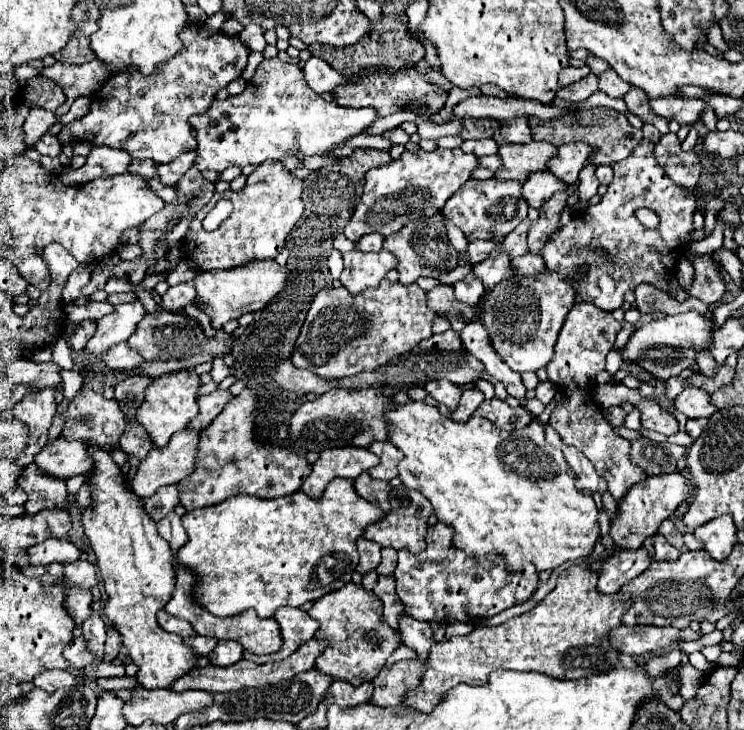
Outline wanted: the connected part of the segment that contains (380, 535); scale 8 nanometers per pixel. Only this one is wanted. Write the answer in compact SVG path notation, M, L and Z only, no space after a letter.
M400 484L398 488L392 488L390 504L392 504L392 510L380 522L374 522L372 526L368 526L364 530L364 536L372 542L378 542L380 546L390 546L394 550L406 548L412 554L420 554L426 548L428 518L432 514L432 506L430 506L428 498L418 494L418 490L408 490L406 486Z

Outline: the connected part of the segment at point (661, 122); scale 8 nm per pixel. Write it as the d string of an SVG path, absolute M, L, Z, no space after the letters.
M632 86L630 92L628 92L622 100L626 102L628 110L630 110L634 116L638 116L638 118L644 120L644 122L654 124L654 126L660 130L660 134L666 134L666 132L668 132L668 120L662 118L662 116L658 116L658 114L654 114L652 110L648 110L648 96L646 96L644 90L638 90L638 88Z

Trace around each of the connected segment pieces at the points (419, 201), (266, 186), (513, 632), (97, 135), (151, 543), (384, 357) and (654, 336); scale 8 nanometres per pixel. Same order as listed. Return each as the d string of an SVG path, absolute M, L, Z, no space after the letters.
M438 148L434 152L406 150L400 160L374 168L366 174L364 194L350 222L344 228L344 236L352 242L356 242L360 236L370 232L388 236L394 230L406 226L406 222L418 220L418 216L438 214L444 208L446 200L470 178L470 172L474 168L476 168L476 156L466 154L460 148L454 150Z
M278 160L264 162L262 166L258 166L254 174L248 176L248 182L240 192L222 192L222 198L230 200L234 204L234 210L220 224L218 230L208 232L202 228L202 220L216 206L216 194L206 204L206 210L202 210L202 214L198 214L198 218L192 220L182 240L184 258L196 262L202 272L230 270L254 260L274 260L278 252L284 248L286 236L302 216L304 204L300 200L300 192L302 180L294 178Z
M570 566L560 572L556 588L530 612L498 626L478 626L466 636L436 642L430 648L428 658L420 660L426 666L420 686L404 694L402 706L418 712L430 712L446 690L456 684L482 686L488 682L488 674L496 668L538 670L562 680L578 680L612 670L618 664L618 650L608 644L608 632L620 626L622 614L628 608L628 594L600 594L596 590L596 574L592 570L584 566Z
M186 24L180 30L180 40L182 40L182 50L176 52L174 58L158 64L156 72L146 76L140 72L127 72L126 74L116 74L106 80L106 84L92 94L92 106L90 112L62 128L58 138L64 142L68 138L76 138L74 141L92 142L94 146L110 146L128 152L136 160L154 160L156 164L168 164L176 156L194 150L196 148L196 138L194 138L194 128L190 126L188 118L194 114L204 114L214 100L216 92L220 88L226 88L232 80L236 80L242 70L248 64L248 54L250 50L240 42L238 36L226 36L220 30L212 30L204 24Z
M92 450L92 456L96 460L90 472L90 494L94 502L82 512L82 524L108 594L104 614L122 636L122 644L138 666L138 684L146 690L170 688L178 678L196 668L198 658L190 646L184 646L182 638L166 634L156 622L156 612L166 606L174 592L176 572L172 550L168 542L158 536L156 522L144 512L142 500L126 490L126 478L120 474L120 466L114 464L112 456L104 450Z
M384 278L378 288L366 288L356 296L346 288L320 290L310 304L290 360L296 368L310 370L324 380L376 370L390 358L418 346L420 340L430 338L434 318L436 314L426 306L426 292L418 284L404 286Z
M684 312L678 316L664 316L640 326L630 340L624 344L618 354L624 362L636 362L642 370L652 374L656 380L666 382L668 378L678 376L682 370L690 368L696 362L696 352L706 350L712 338L712 314L706 316L698 312Z

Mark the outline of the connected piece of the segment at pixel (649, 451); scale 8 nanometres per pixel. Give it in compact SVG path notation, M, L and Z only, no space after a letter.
M638 438L630 442L630 460L640 466L648 476L668 474L676 470L678 458L684 454L682 446L670 442L654 442L650 438Z

